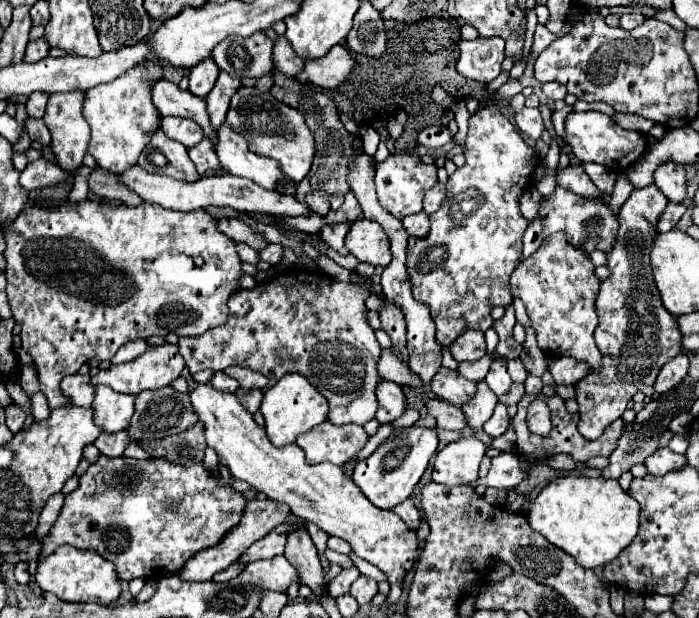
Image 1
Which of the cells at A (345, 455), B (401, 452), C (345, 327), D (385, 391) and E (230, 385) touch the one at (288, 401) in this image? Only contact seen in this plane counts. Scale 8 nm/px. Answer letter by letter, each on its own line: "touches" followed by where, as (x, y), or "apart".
A: touches (310, 429)
B: apart
C: touches (312, 386)
D: apart
E: apart

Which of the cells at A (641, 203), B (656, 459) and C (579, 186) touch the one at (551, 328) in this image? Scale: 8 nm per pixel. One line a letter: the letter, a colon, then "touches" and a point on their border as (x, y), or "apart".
A: touches (594, 330)
B: apart
C: apart

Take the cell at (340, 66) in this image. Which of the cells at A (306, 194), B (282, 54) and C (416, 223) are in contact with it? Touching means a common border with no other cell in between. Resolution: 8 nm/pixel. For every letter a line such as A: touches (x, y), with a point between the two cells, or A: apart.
A: touches (306, 83)
B: touches (301, 70)
C: apart

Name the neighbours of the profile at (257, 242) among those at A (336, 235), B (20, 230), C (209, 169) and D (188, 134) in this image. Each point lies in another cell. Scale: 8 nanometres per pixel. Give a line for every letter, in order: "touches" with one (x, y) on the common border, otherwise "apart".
A: apart
B: touches (224, 233)
C: apart
D: apart

